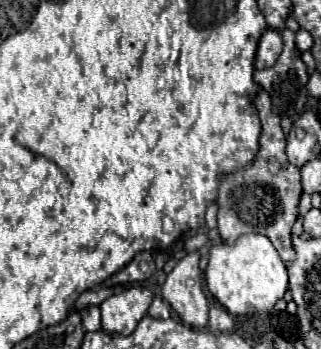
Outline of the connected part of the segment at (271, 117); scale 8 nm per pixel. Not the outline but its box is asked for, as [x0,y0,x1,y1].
[216,89,302,263]

